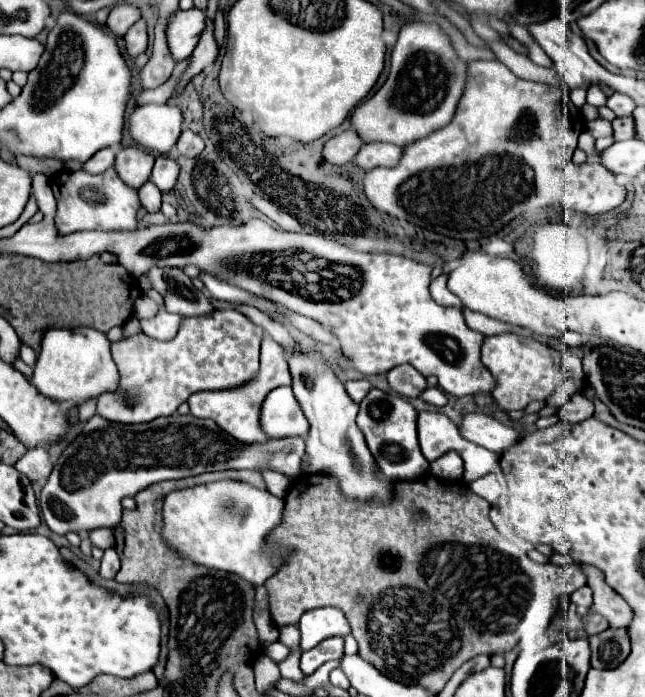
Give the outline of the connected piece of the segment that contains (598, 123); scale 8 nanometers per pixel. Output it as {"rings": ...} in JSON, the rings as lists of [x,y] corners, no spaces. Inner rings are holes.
{"rings":[[[596,119],[588,122],[587,132],[590,133],[595,139],[601,137],[611,137],[613,129],[611,122],[604,119]]]}

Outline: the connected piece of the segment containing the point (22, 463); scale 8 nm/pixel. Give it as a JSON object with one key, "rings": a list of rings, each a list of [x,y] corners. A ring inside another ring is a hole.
{"rings":[[[37,446],[37,448],[31,448],[21,460],[17,460],[15,468],[23,472],[23,476],[27,476],[31,482],[39,482],[49,478],[53,464],[49,460],[47,450],[43,446]]]}

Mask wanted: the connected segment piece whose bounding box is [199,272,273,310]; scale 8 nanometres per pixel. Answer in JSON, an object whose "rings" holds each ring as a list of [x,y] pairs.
{"rings":[[[201,272],[199,278],[203,280],[205,288],[209,290],[209,296],[215,298],[215,300],[225,300],[225,302],[231,302],[231,304],[233,302],[235,304],[241,304],[243,302],[243,304],[251,304],[251,306],[255,306],[259,310],[271,310],[273,308],[271,304],[263,304],[263,300],[257,300],[253,294],[247,294],[245,290],[241,290],[237,286],[231,286],[225,280],[221,280],[221,278],[213,276],[213,274]]]}

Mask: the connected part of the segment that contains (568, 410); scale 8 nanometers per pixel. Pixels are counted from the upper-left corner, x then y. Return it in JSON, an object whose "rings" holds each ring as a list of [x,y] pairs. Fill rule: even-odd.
{"rings":[[[573,394],[569,398],[569,402],[563,408],[559,408],[557,414],[567,424],[579,424],[579,422],[591,418],[593,412],[595,412],[595,406],[593,406],[593,402],[589,398],[585,398],[583,394]]]}

